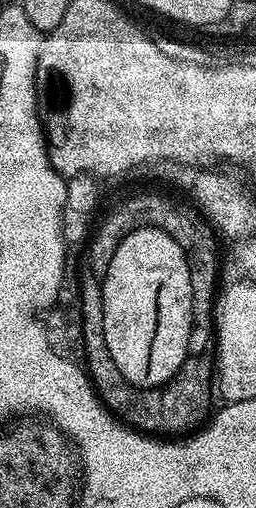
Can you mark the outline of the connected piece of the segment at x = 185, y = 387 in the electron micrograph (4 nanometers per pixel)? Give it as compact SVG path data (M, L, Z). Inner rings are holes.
M90 277L80 279L82 346L85 349L85 366L89 380L97 391L97 397L104 402L110 414L138 432L150 436L185 436L196 431L211 414L209 405L213 402L213 396L215 398L214 359L208 353L194 354L185 359L179 372L175 372L171 381L160 387L156 396L129 398L131 393L129 381L125 379L123 372L119 372L119 368L115 368L115 360L111 360L111 352L103 336L101 284L96 277ZM157 396L158 398L153 398Z

